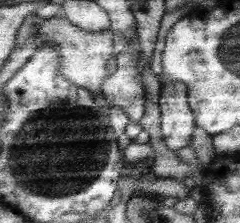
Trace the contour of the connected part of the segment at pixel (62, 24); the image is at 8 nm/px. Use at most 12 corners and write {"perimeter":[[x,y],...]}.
{"perimeter":[[65,16],[39,26],[61,74],[95,96],[109,78],[113,30],[87,32]]}

